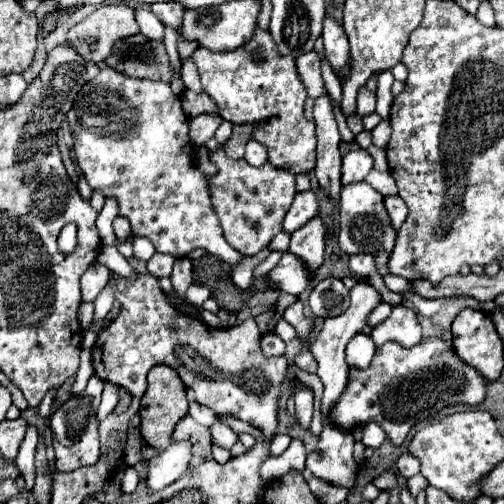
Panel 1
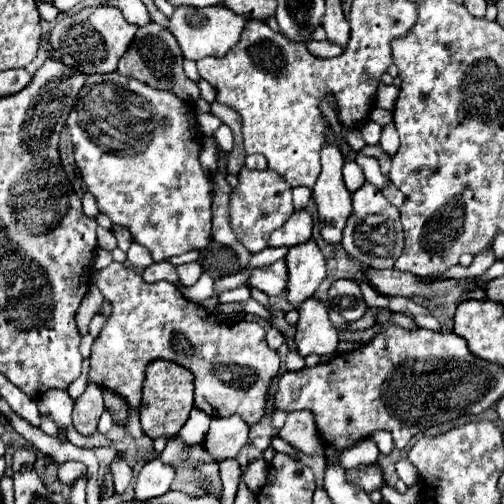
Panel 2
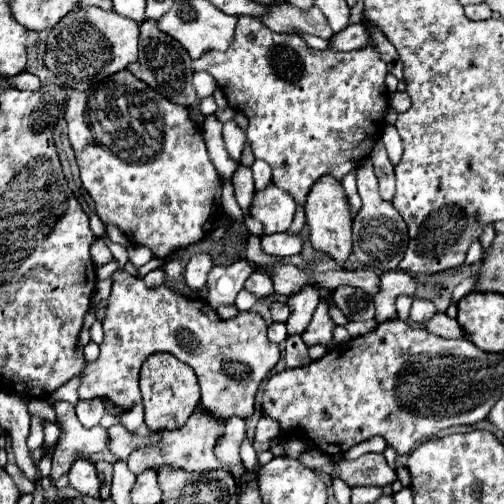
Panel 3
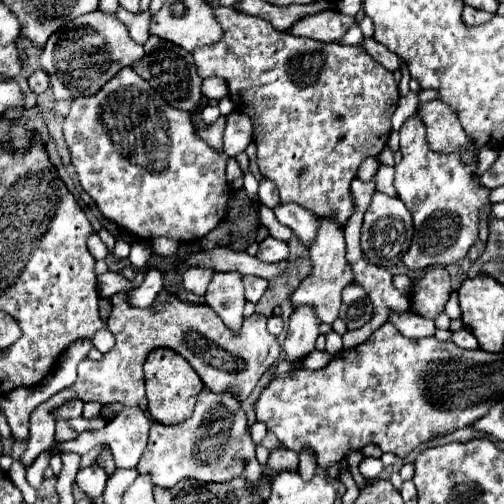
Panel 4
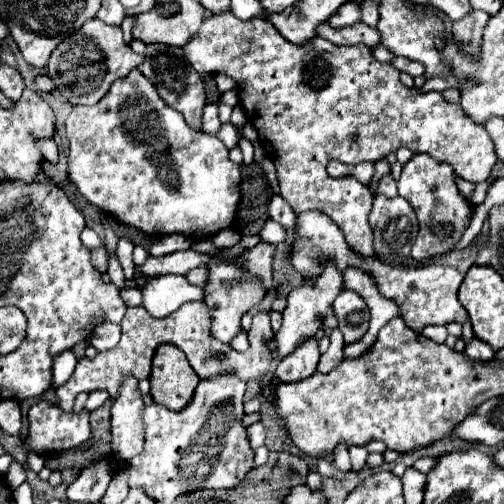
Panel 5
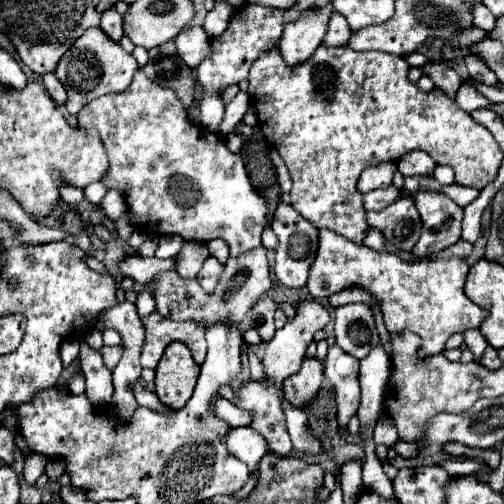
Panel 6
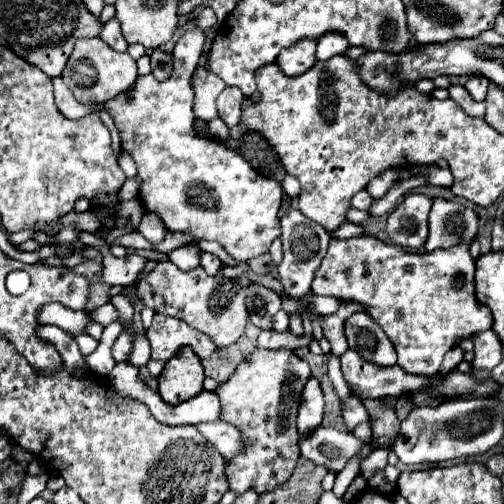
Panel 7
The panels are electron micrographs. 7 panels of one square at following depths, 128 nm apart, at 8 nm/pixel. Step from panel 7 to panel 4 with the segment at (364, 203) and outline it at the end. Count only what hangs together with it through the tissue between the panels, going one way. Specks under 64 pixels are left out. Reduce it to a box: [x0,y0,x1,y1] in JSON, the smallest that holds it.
[376,164,396,196]

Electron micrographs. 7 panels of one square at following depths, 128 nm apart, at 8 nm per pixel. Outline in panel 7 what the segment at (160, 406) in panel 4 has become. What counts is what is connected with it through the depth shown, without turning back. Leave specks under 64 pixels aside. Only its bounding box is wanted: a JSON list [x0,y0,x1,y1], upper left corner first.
[158,346,204,404]

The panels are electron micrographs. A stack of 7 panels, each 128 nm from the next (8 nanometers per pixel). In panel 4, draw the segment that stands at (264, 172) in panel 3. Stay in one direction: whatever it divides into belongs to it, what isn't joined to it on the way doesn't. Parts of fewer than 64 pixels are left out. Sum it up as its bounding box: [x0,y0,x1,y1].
[258,176,280,208]

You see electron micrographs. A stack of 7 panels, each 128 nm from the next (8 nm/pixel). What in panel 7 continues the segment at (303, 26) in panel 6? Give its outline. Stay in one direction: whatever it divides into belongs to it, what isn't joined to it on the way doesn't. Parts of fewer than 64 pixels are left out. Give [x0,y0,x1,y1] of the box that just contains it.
[276,40,316,76]

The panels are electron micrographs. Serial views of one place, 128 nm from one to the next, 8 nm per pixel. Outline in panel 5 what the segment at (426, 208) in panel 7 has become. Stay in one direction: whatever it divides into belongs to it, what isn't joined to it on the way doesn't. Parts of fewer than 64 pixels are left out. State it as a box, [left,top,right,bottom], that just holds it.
[368,194,418,258]

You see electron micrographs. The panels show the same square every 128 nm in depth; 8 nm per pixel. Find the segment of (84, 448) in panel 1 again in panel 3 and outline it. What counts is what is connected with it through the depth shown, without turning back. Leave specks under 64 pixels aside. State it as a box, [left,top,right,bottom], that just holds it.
[68,398,104,496]

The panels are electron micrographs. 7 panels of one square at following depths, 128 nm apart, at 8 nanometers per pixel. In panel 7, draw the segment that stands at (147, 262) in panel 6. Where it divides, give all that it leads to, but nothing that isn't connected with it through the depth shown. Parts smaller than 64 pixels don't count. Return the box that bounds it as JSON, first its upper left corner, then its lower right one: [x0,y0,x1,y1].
[102,252,148,286]

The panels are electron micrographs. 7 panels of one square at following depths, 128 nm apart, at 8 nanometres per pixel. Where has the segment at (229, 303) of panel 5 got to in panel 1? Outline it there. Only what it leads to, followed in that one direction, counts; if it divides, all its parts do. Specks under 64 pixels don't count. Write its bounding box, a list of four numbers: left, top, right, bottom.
[268,252,312,294]

